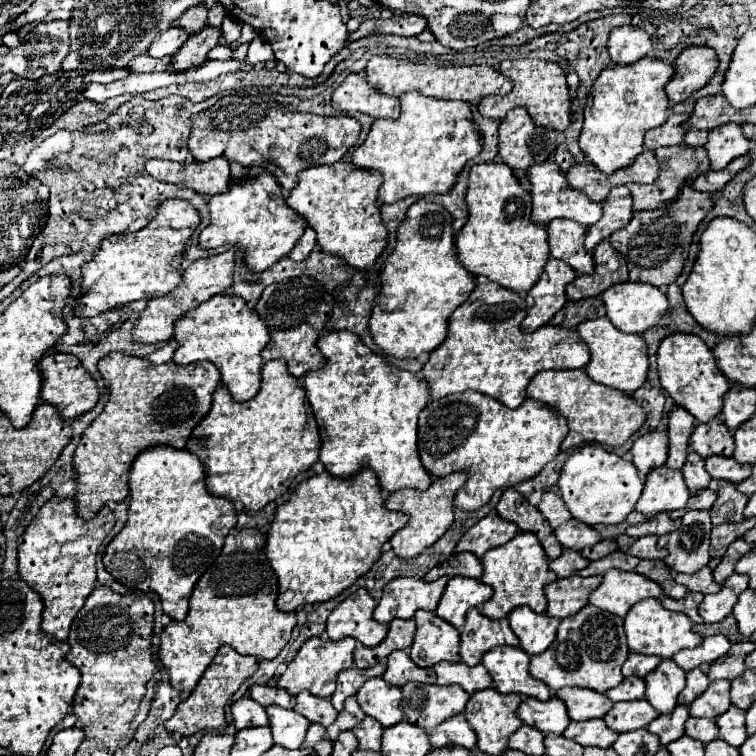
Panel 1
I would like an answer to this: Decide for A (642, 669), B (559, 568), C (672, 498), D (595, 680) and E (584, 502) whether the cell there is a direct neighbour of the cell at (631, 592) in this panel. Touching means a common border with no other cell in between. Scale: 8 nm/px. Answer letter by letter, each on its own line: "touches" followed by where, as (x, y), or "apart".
A: apart
B: apart
C: apart
D: touches (605, 610)
E: apart

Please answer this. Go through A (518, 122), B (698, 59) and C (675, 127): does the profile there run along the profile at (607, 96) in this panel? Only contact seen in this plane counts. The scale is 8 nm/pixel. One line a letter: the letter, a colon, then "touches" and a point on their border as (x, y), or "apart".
A: apart
B: touches (666, 84)
C: touches (652, 128)

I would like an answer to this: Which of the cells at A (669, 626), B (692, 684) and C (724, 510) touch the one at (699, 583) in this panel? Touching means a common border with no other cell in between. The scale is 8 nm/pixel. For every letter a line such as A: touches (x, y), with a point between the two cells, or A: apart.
A: apart
B: apart
C: apart

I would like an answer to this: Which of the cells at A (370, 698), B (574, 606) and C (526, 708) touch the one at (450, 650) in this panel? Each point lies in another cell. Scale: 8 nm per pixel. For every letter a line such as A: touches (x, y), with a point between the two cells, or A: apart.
A: apart
B: apart
C: apart

